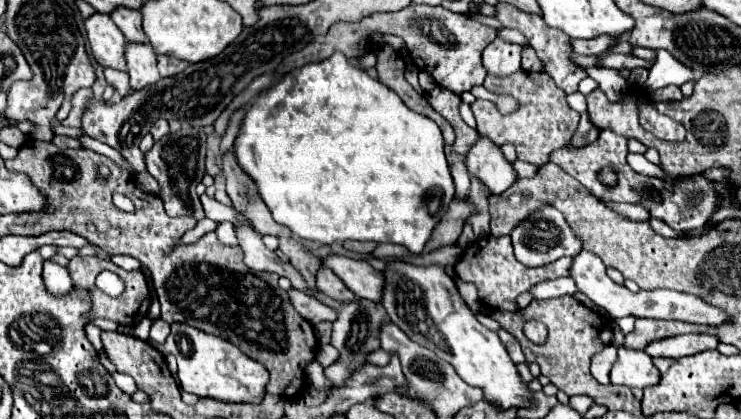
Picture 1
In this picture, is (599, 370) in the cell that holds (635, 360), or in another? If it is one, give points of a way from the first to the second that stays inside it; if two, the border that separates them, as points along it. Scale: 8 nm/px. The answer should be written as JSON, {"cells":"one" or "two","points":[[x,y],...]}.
{"cells":"two","points":[[611,383],[610,374],[611,369],[613,368],[613,365],[616,363],[617,360],[618,344]]}

